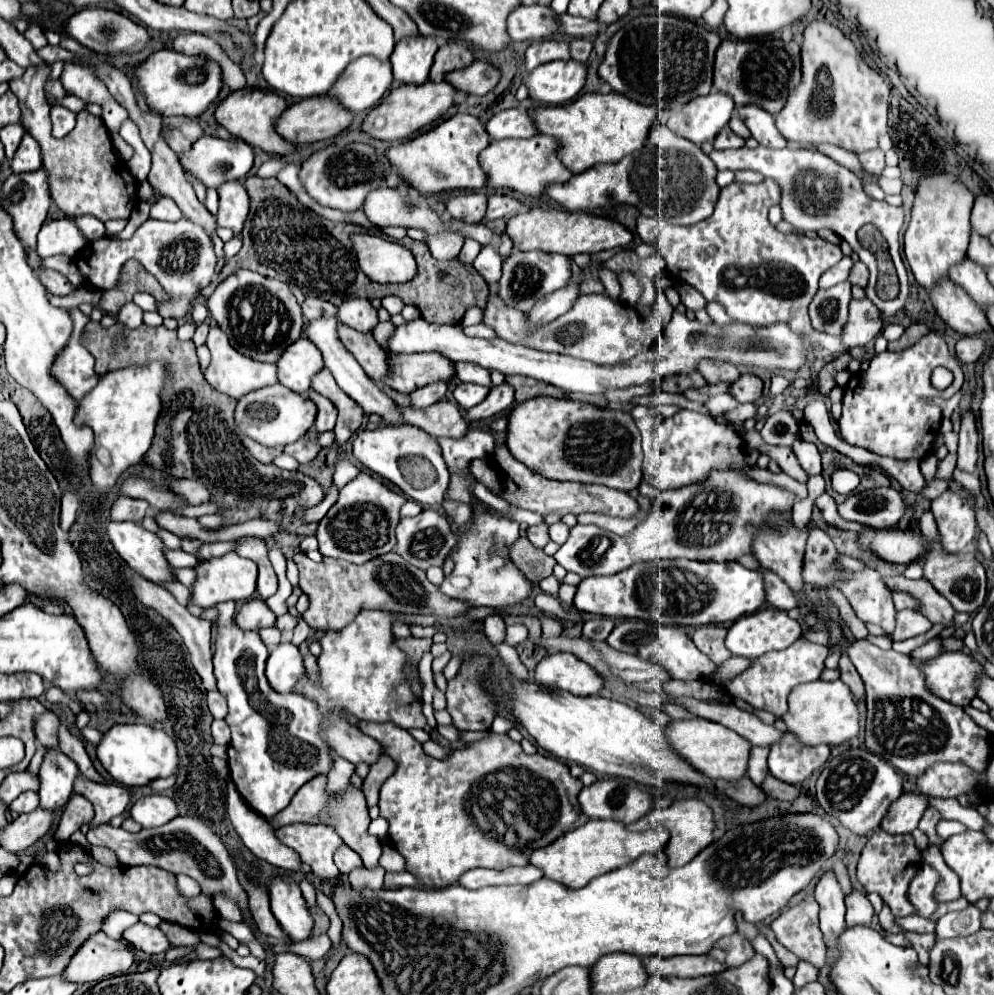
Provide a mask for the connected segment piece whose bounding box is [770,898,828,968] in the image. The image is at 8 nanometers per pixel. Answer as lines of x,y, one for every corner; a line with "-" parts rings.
808,898
798,906
784,910
770,924
778,942
784,944
798,958
808,960
816,968
826,964
826,944
822,940
822,932
818,928
818,904

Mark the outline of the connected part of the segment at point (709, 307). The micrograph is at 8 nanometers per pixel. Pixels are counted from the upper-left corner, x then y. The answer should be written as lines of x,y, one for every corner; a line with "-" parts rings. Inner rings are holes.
706,302
706,312
708,312
708,316
710,316
714,322
718,322
718,324
730,322
730,318
728,318
724,306
718,304
718,302

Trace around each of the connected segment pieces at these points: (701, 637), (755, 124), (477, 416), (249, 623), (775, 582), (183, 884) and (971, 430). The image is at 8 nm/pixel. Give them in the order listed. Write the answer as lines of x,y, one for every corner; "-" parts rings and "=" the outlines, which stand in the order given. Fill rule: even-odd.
700,626
694,630
694,636
692,636
696,648
702,654
706,654
714,664
722,664
732,656
724,646
724,638
726,638
724,626
=
746,104
742,108
738,108
740,118
744,118
744,124
748,126
748,130
752,132
752,136
762,144
762,146
770,146
770,148
784,148
788,142
782,138
780,130
776,128
774,116
766,110
762,110
762,106
756,104
=
504,382
500,386
494,386
490,388
490,394
486,396
484,402
480,402
478,406
474,406
470,412
468,412
468,418
470,420
484,420
484,418
492,418
494,414
506,410
508,406
512,406
514,402
514,388
=
248,600
240,612
236,614
236,624
242,630
262,630
268,626
274,626
276,616
274,612
266,606
264,600
=
760,570
764,578
764,590
766,590
766,602
778,610
792,610
796,606
794,592
770,570
=
178,874
176,876
176,886
178,886
178,890
180,890
182,896
196,896
198,894
198,884
190,876
=
972,408
962,412
962,428
960,428
960,444
958,444
958,468
966,472
974,472
978,460
978,430

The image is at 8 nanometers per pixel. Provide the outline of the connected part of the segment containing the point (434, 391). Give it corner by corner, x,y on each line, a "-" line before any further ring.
432,382
428,386
422,386
410,394
410,406
412,408
426,408
444,398
448,392
448,382

